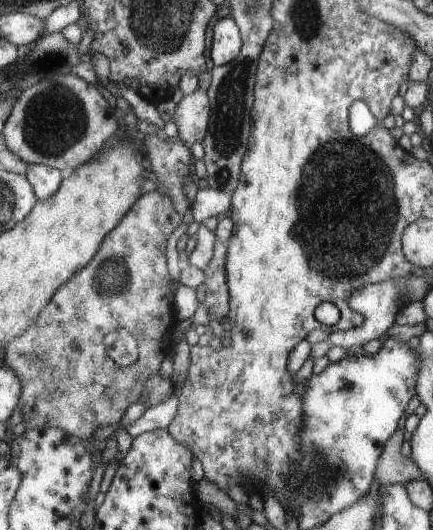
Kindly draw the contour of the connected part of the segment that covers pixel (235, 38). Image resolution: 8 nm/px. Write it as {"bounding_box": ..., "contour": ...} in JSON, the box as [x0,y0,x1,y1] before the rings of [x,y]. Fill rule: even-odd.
{"bounding_box":[209,17,240,66],"contour":[[[231,17],[219,19],[212,28],[209,58],[214,66],[231,62],[239,52],[240,32]]]}

